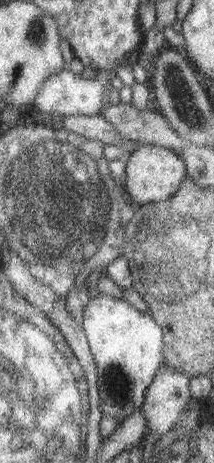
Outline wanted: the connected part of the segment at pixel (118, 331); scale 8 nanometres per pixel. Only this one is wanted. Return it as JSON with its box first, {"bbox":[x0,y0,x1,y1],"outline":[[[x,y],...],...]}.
{"bbox":[83,293,165,424],"outline":[[[105,293],[92,297],[83,312],[83,328],[85,329],[90,348],[96,357],[98,368],[98,392],[100,394],[101,413],[113,417],[117,424],[126,419],[134,410],[142,409],[148,389],[156,378],[160,367],[165,364],[164,329],[151,314],[132,306],[126,299],[115,298]]]}

